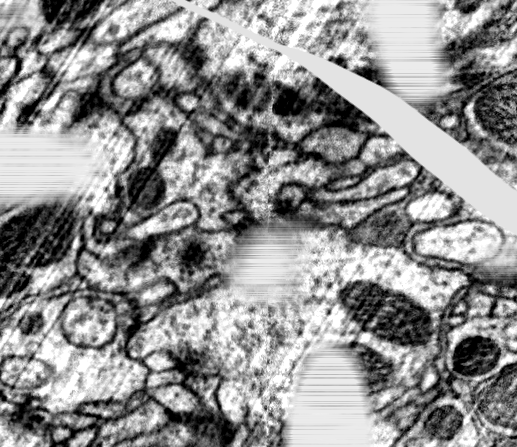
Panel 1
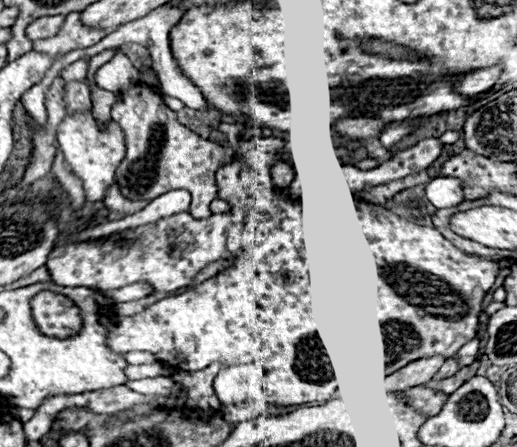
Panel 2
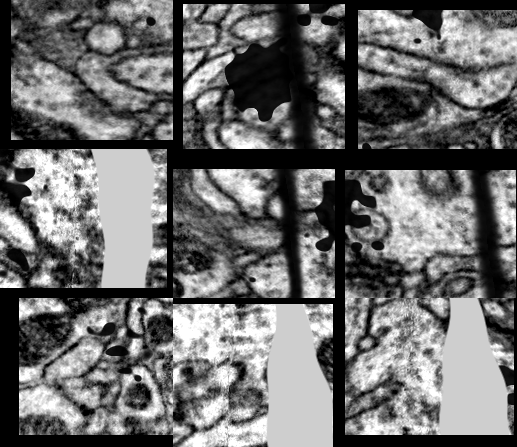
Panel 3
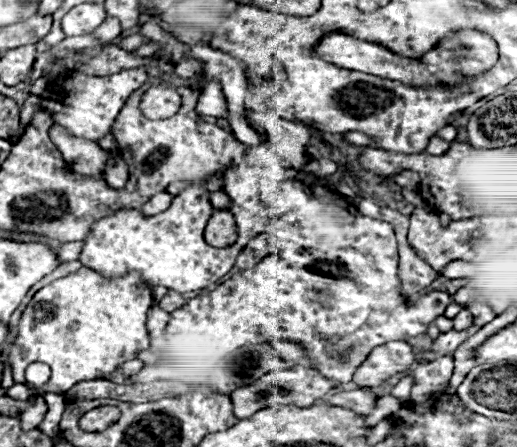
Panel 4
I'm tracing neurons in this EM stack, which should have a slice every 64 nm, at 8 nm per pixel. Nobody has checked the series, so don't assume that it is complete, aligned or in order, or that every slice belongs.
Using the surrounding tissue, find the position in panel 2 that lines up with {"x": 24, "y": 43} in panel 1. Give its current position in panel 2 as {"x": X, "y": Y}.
{"x": 8, "y": 27}

